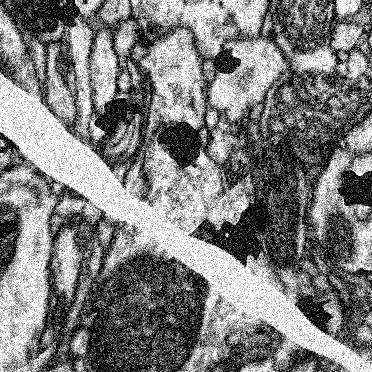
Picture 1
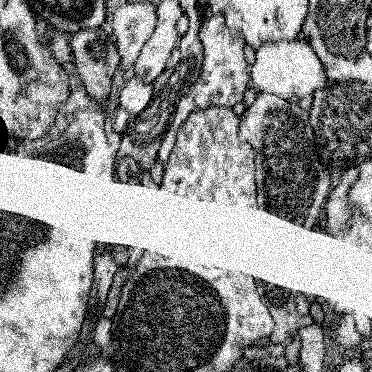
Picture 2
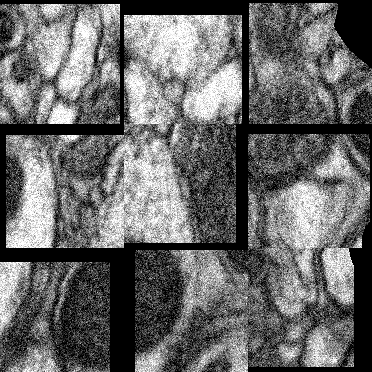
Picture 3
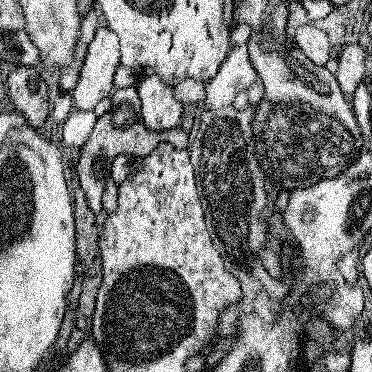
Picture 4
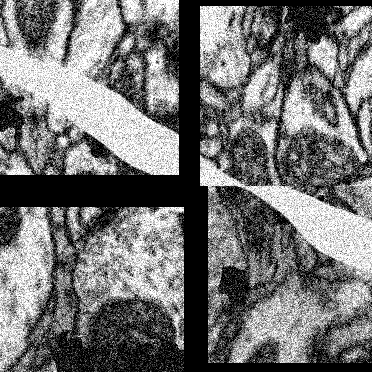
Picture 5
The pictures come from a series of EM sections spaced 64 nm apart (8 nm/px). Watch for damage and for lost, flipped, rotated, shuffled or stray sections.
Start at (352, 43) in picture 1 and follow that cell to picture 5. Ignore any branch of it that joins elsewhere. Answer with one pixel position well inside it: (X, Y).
(322, 52)

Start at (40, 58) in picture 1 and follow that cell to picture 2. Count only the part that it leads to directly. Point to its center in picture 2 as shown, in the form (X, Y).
(61, 51)

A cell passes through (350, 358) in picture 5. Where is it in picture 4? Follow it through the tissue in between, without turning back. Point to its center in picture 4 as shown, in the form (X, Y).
(338, 363)

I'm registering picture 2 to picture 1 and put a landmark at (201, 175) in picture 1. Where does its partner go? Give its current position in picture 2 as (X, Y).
(237, 149)

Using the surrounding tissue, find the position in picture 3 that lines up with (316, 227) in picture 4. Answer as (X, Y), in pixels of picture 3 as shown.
(292, 231)

